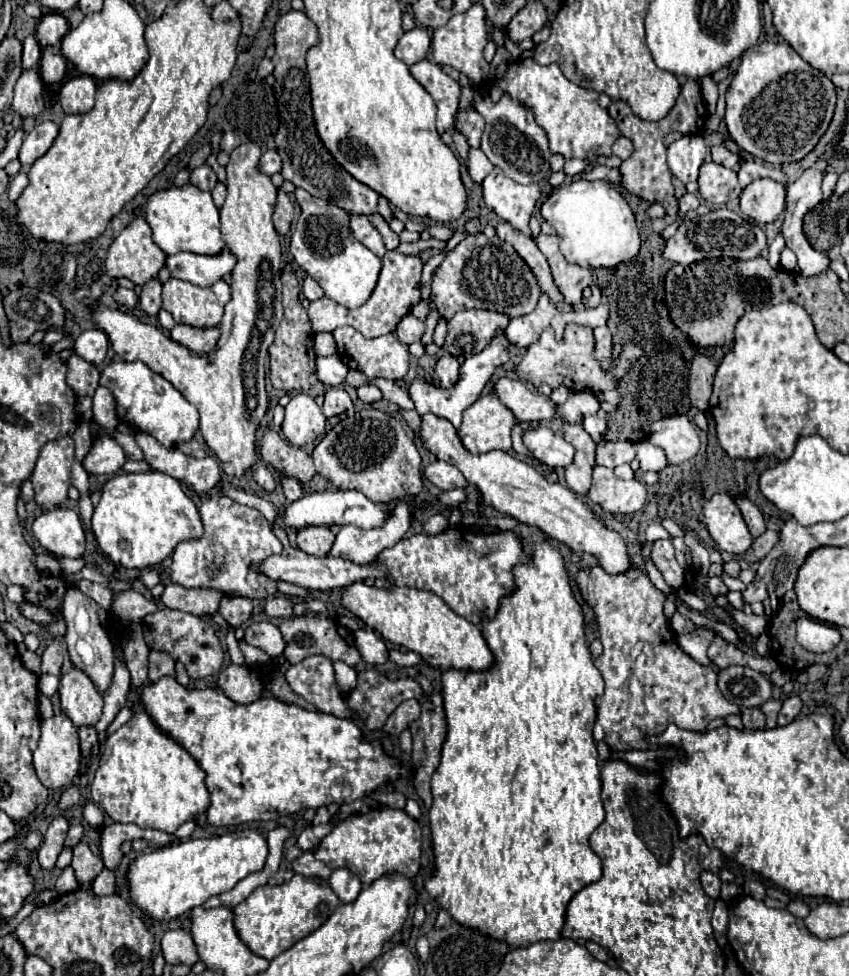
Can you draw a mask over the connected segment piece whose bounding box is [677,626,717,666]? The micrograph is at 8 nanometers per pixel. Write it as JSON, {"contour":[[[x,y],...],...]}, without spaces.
{"contour":[[[699,626],[699,628],[695,628],[693,632],[679,636],[679,638],[677,638],[677,644],[679,644],[681,650],[683,650],[685,654],[689,654],[695,662],[709,666],[711,660],[707,658],[707,648],[709,648],[709,644],[711,644],[711,640],[713,640],[715,636],[717,636],[715,630],[709,630],[709,628],[701,628],[701,626]]]}

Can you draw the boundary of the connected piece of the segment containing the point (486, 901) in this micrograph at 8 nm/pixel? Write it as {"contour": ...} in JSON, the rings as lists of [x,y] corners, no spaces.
{"contour":[[[543,532],[533,534],[525,540],[525,550],[533,556],[527,564],[515,566],[515,582],[517,592],[509,598],[501,600],[499,612],[493,620],[483,620],[481,630],[483,636],[495,656],[495,664],[483,672],[465,672],[465,670],[445,670],[443,672],[443,708],[447,714],[447,738],[441,752],[439,768],[431,778],[433,804],[429,808],[429,826],[433,838],[433,854],[435,854],[435,872],[433,878],[427,880],[425,890],[429,896],[451,914],[457,924],[479,930],[495,940],[505,940],[511,948],[525,948],[527,944],[539,940],[559,940],[565,924],[565,910],[569,900],[583,890],[587,884],[597,882],[601,878],[601,860],[589,846],[591,832],[603,822],[605,810],[601,802],[601,776],[599,776],[599,756],[593,740],[593,724],[597,718],[595,696],[603,692],[601,672],[593,666],[593,658],[589,646],[585,642],[583,632],[583,614],[581,606],[571,594],[569,578],[565,572],[563,556],[545,540]]]}

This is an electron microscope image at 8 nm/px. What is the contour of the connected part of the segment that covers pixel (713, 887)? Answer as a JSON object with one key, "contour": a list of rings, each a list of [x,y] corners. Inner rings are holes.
{"contour":[[[703,872],[703,874],[701,874],[701,884],[703,884],[703,890],[707,892],[707,896],[711,896],[711,898],[717,898],[717,896],[719,896],[721,880],[719,880],[717,874],[713,874],[713,872]]]}

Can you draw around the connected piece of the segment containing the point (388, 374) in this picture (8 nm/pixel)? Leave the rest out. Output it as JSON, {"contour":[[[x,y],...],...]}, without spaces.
{"contour":[[[343,326],[343,328],[335,328],[332,334],[336,342],[337,354],[349,368],[363,372],[369,378],[387,378],[387,380],[403,378],[407,374],[411,356],[409,356],[407,346],[403,346],[397,340],[395,333],[369,339],[364,338],[360,332],[351,326]]]}

